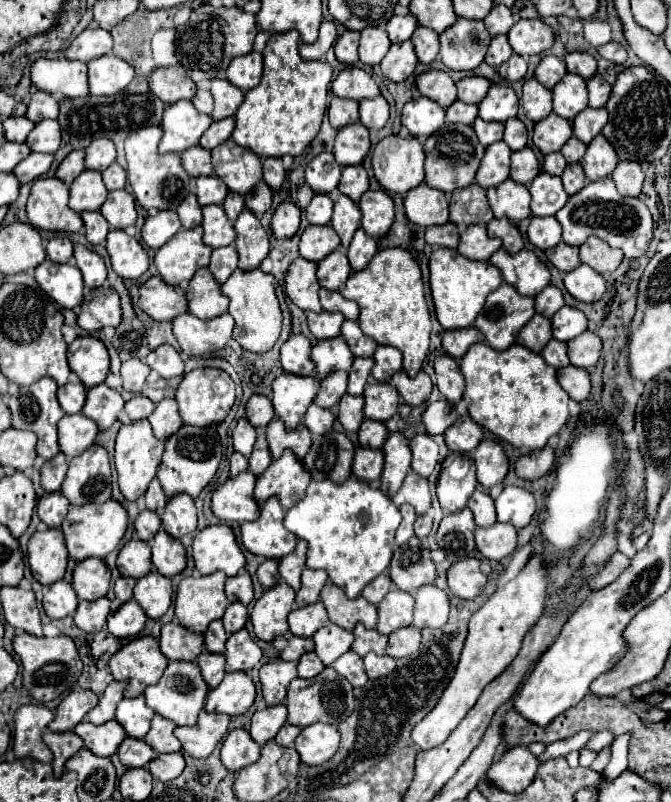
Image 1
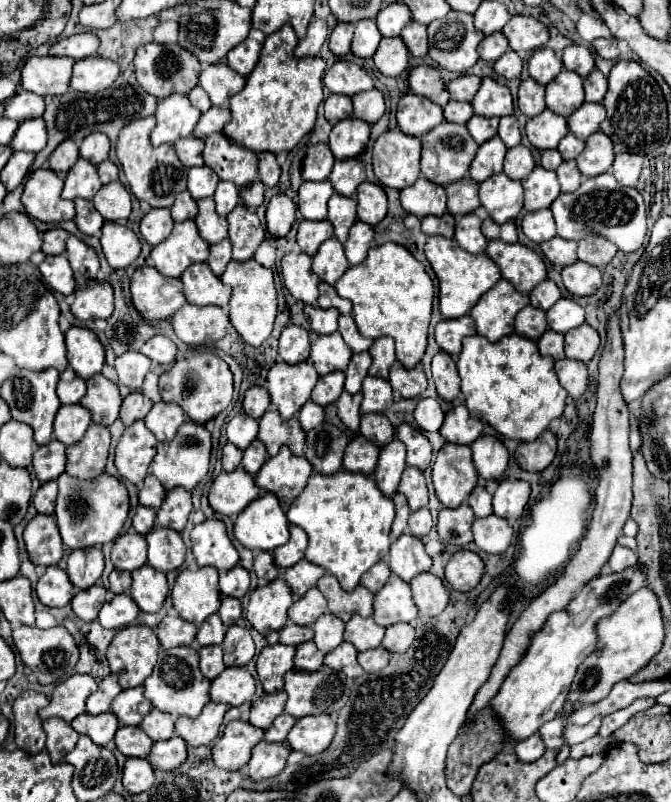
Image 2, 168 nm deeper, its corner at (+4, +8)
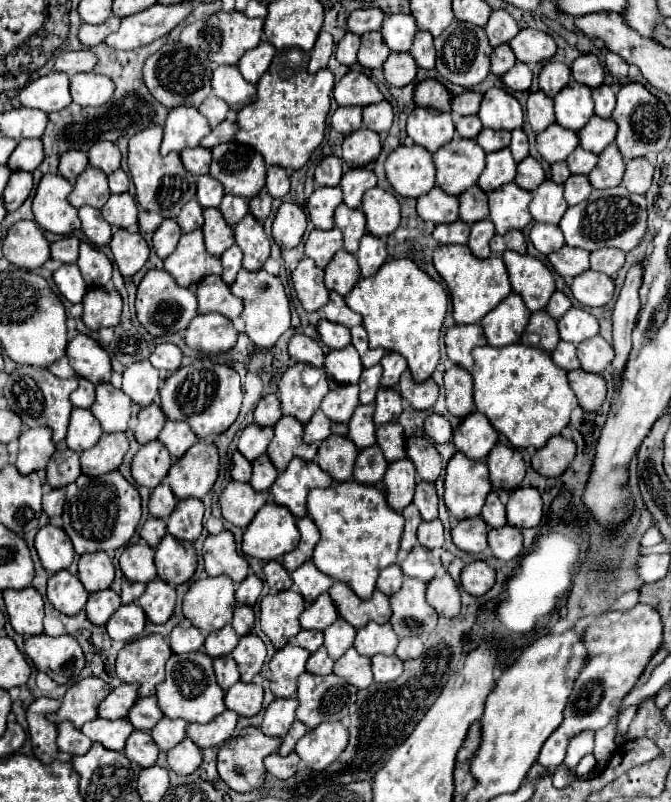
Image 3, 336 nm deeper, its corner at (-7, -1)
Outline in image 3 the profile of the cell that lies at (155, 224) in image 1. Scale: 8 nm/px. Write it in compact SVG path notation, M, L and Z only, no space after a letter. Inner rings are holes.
M163 219L163 223L159 225L159 229L153 235L153 247L155 247L155 253L159 255L159 259L165 259L175 251L179 237L181 237L181 229L179 229L177 221Z

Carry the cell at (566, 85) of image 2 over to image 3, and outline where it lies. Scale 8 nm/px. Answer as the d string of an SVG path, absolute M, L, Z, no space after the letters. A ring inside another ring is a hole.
M569 81L569 85L565 85L565 89L561 89L553 101L557 123L565 129L579 131L593 115L591 89L577 81Z

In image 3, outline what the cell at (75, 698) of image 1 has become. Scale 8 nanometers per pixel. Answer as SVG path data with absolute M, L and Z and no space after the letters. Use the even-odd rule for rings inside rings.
M85 677L71 685L61 701L59 711L49 713L49 721L71 721L81 729L87 721L97 717L97 705L109 695L109 685L99 677Z

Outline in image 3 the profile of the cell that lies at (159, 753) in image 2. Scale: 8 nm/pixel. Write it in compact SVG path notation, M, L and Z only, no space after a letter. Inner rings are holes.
M185 737L179 745L175 745L167 753L167 761L169 761L169 769L173 769L175 773L189 775L201 765L203 759L201 759L201 749L189 737Z

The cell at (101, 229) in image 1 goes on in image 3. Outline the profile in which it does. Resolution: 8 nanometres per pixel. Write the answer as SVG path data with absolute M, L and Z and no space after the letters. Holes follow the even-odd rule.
M81 207L79 209L79 219L81 219L81 229L87 235L89 243L101 247L111 241L111 225L101 217L99 209L93 207Z

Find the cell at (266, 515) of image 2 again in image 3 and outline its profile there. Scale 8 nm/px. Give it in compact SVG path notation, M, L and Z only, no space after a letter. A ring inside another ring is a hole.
M273 501L265 503L243 533L243 553L261 561L281 559L297 547L299 529L293 513Z

